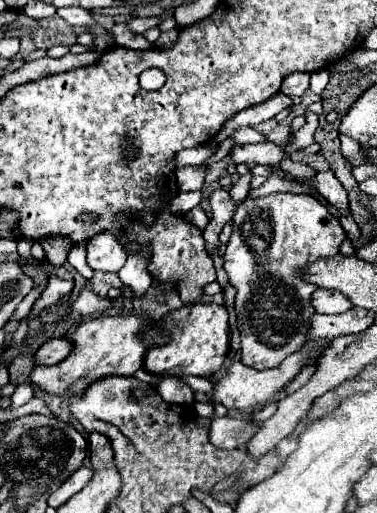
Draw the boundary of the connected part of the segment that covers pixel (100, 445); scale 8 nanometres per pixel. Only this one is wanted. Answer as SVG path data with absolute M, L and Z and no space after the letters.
M93 431L89 435L89 451L91 451L91 461L93 467L103 465L103 461L111 461L113 459L113 449L111 449L111 441L103 435Z

